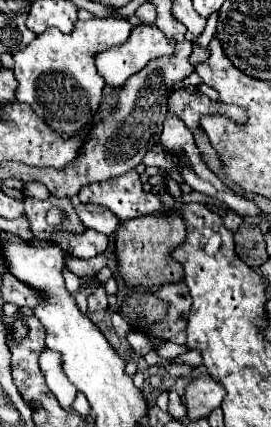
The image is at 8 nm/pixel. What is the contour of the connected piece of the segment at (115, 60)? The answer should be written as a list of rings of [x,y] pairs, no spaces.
[[[138,25],[126,43],[96,55],[96,69],[108,85],[122,87],[124,81],[146,67],[148,61],[174,53],[174,41],[164,37],[156,25]]]

